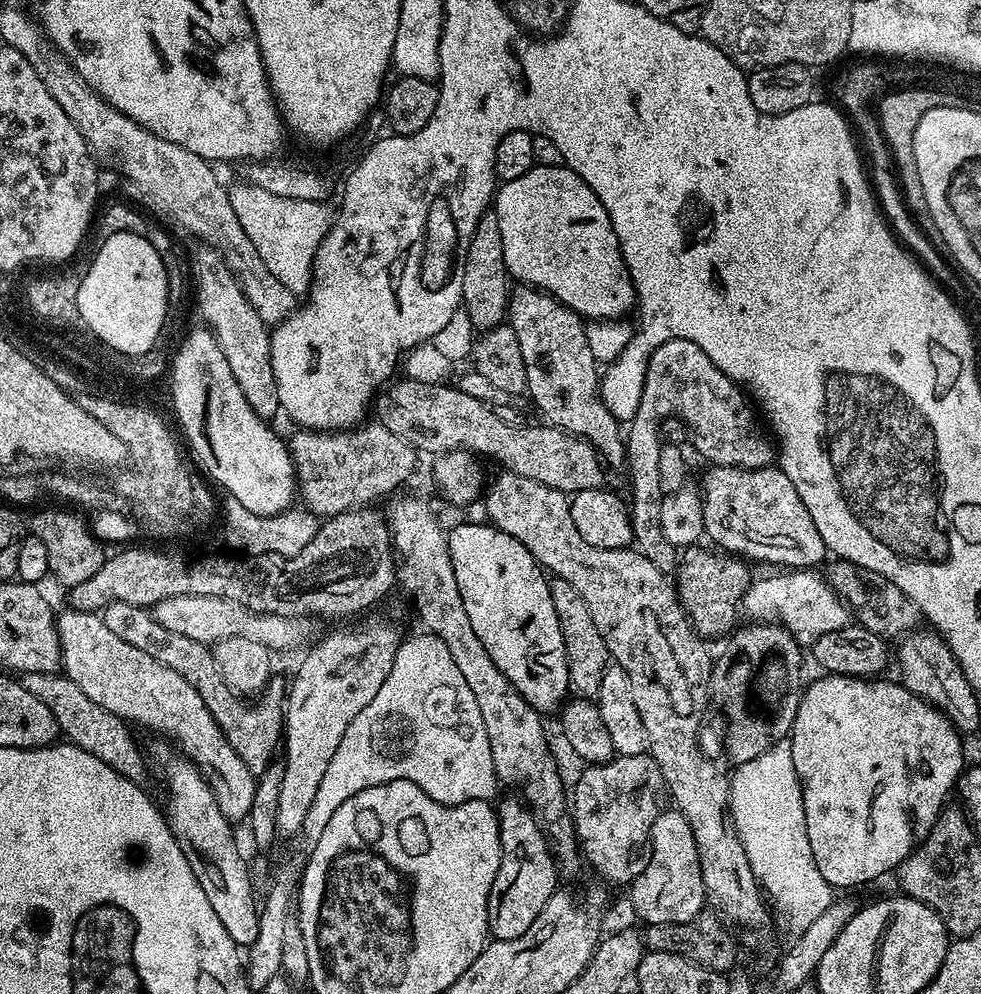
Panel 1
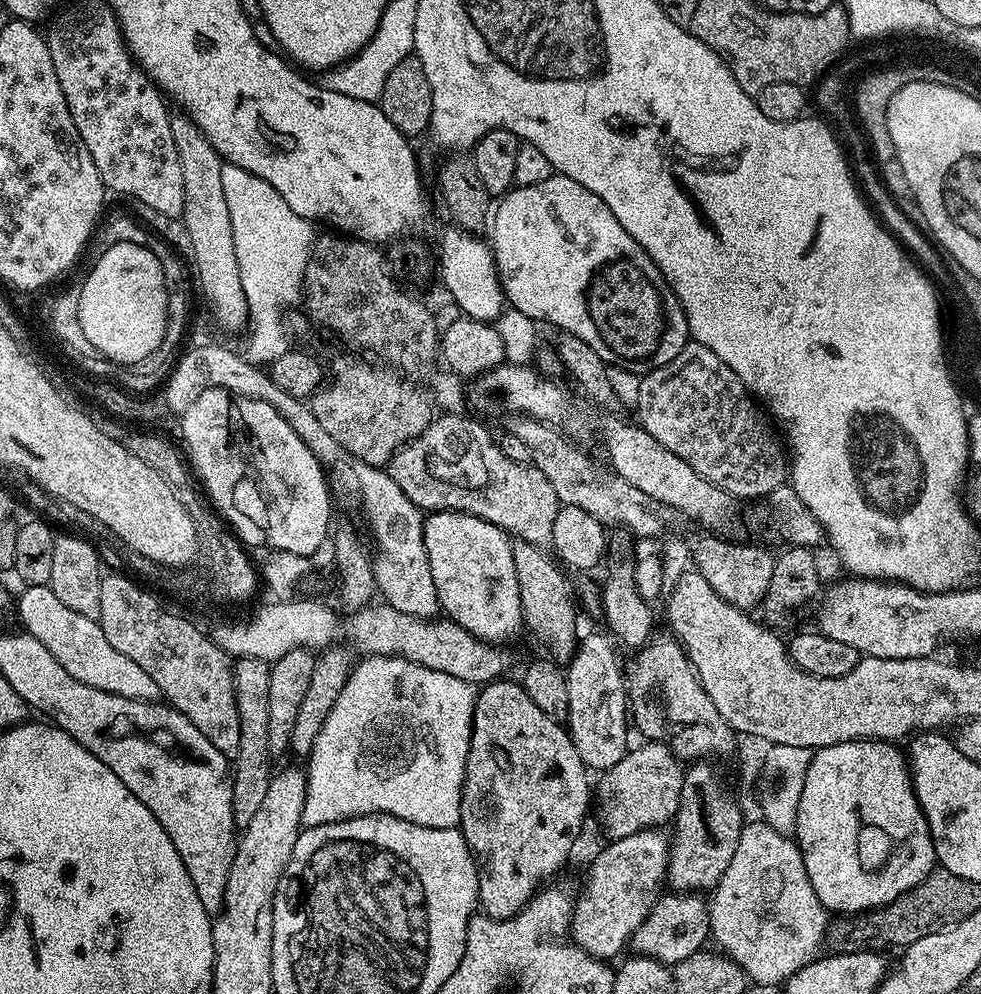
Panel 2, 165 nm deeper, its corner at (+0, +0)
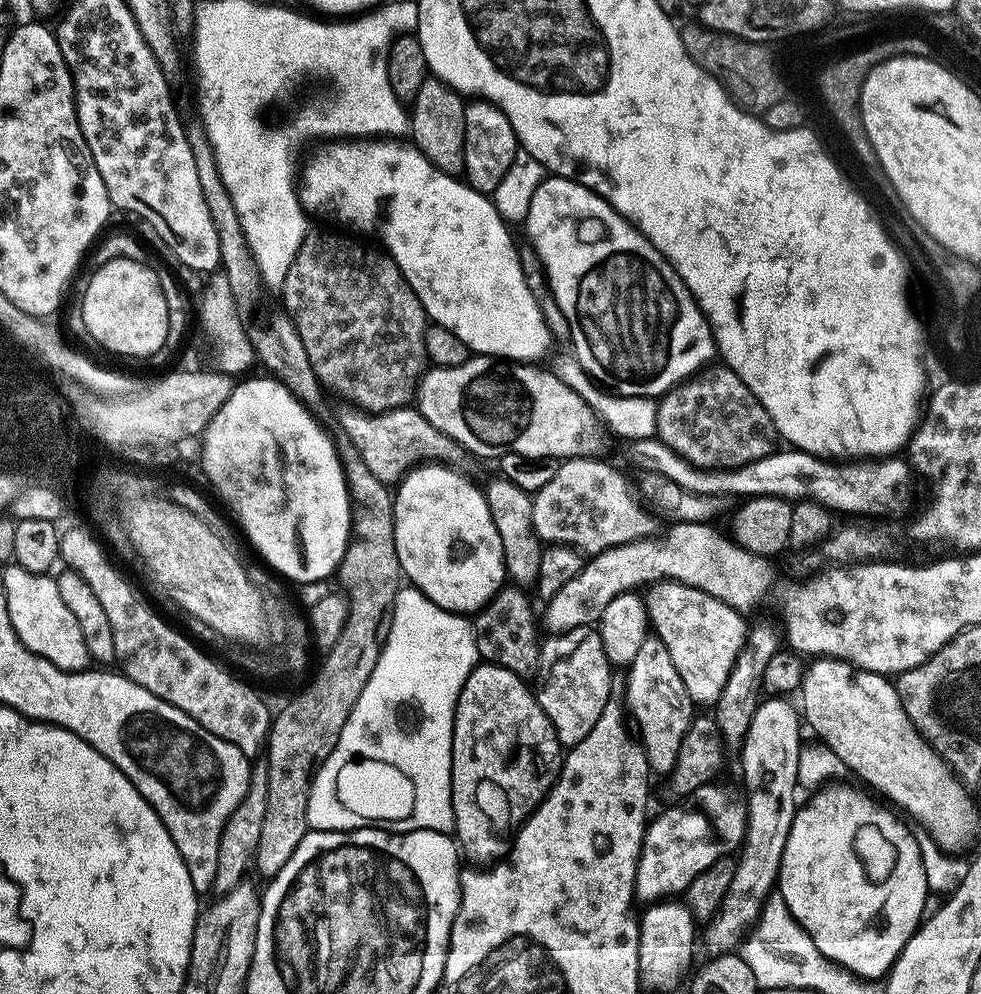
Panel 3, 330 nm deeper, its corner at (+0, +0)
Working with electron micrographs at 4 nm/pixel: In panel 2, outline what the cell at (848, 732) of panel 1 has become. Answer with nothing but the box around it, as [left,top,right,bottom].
[794,738,937,914]

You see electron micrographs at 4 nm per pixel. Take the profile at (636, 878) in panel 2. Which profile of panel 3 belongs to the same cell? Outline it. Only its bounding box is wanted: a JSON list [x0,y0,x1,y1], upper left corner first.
[636,783,746,902]

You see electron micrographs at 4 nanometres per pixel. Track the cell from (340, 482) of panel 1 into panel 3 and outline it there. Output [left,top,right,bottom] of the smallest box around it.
[282,230,430,414]

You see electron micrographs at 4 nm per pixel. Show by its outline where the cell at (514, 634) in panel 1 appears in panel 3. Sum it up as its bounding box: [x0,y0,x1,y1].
[392,462,506,614]

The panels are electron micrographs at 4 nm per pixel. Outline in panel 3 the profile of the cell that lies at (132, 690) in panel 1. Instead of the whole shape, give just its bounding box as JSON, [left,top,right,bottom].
[2,566,90,672]

